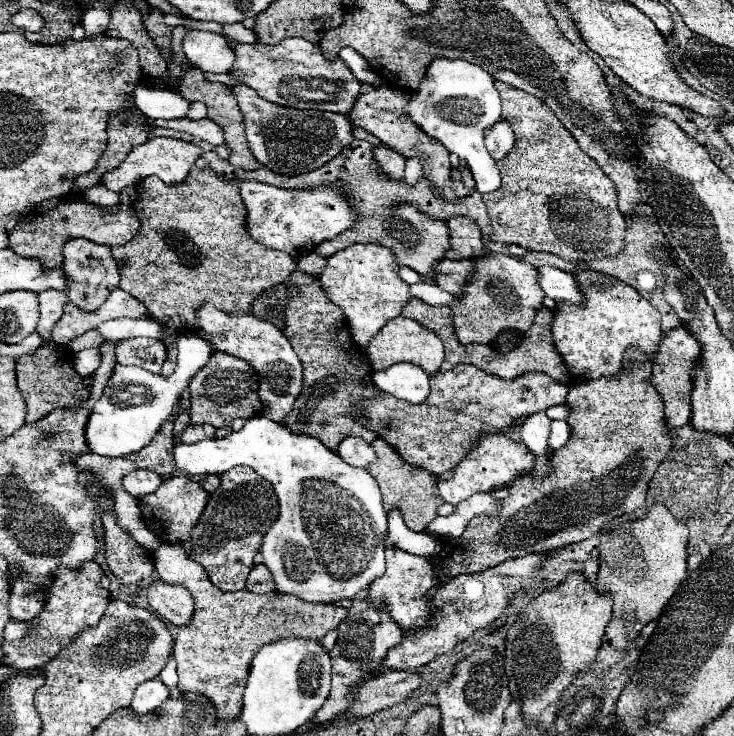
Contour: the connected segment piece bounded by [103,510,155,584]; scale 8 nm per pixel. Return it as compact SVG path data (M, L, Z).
M113 510L103 514L103 526L105 526L107 564L109 570L115 574L115 578L123 584L149 578L155 572L153 556L145 552L137 542L131 540L129 534L125 534L117 526Z

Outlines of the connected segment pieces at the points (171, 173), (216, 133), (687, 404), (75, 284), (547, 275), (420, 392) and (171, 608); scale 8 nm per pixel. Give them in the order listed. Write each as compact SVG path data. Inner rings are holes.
M149 138L145 144L131 150L119 168L115 168L113 172L107 172L103 176L103 184L113 192L119 192L121 188L125 188L133 182L139 182L147 176L157 176L165 184L179 184L187 178L191 166L197 162L199 156L201 156L201 148L195 144L173 140L173 138Z
M183 118L183 120L153 120L151 124L165 126L165 128L175 128L175 130L181 130L181 132L189 132L189 134L193 134L193 136L197 136L197 138L213 144L213 146L225 144L225 134L223 134L221 126L215 124L209 118L203 118L203 120L197 120L197 122L187 120L187 118Z
M681 326L665 334L659 352L655 354L651 382L663 396L665 418L669 428L681 428L691 420L691 388L693 388L691 372L699 366L699 352L701 352L699 340L695 340L695 336L691 336L691 332L687 332L687 328Z
M73 238L65 244L63 256L65 256L63 270L67 274L69 302L81 308L83 312L91 312L99 308L107 300L111 290L117 288L117 282L121 280L119 266L115 264L115 258L111 256L111 246L101 246L87 238Z
M551 266L537 268L539 270L539 286L545 290L545 294L557 302L571 302L571 304L583 304L585 296L577 284L575 278L571 278L569 272L561 272Z
M407 362L393 364L389 370L375 372L373 382L379 390L409 404L423 404L431 394L429 374Z
M155 580L149 590L151 608L165 620L175 626L189 624L193 614L193 598L183 586L171 586L161 580Z

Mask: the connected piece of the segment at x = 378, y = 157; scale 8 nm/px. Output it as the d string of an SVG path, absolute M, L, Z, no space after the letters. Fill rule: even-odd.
M385 144L373 146L373 160L377 162L377 168L383 176L391 176L393 180L403 180L403 170L405 170L405 158L391 150Z

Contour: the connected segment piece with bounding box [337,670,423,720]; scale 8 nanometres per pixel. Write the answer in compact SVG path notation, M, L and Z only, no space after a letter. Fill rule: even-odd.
M385 670L377 678L373 678L373 680L359 686L359 692L355 696L355 706L351 708L351 712L347 712L347 716L339 716L337 720L349 718L349 716L369 716L369 714L375 714L383 708L391 708L395 704L401 704L401 702L407 700L407 696L411 692L421 688L421 684L423 684L423 676L415 670Z

